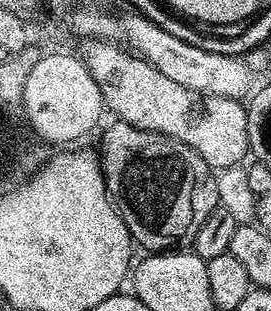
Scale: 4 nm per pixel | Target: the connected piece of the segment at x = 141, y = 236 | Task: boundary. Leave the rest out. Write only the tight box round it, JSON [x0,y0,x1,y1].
[97,119,220,251]

